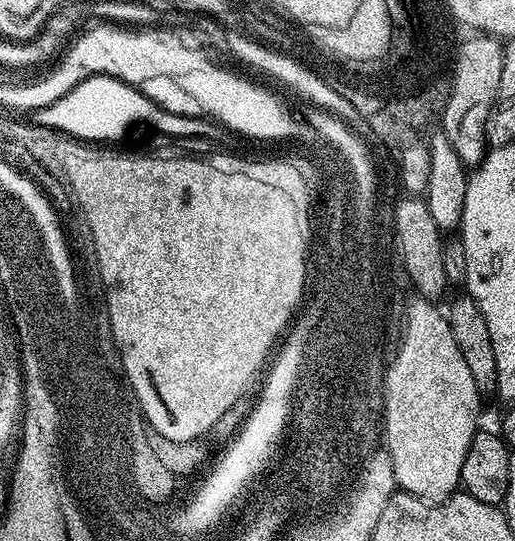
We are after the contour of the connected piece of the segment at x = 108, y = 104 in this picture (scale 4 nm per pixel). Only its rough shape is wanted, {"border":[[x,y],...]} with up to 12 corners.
{"border":[[91,79],[37,120],[82,136],[118,136],[150,116],[170,133],[191,127],[154,112],[130,88]]}

